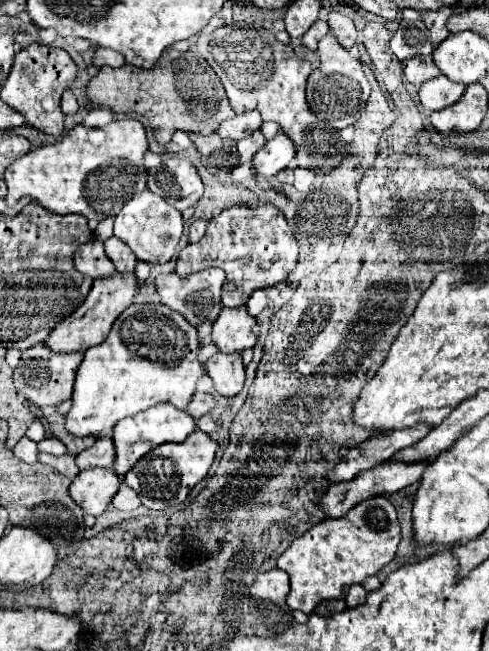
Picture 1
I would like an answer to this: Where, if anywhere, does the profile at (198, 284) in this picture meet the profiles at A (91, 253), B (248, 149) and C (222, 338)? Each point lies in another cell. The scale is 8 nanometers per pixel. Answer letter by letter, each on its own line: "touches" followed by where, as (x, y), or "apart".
A: apart
B: apart
C: touches (218, 315)

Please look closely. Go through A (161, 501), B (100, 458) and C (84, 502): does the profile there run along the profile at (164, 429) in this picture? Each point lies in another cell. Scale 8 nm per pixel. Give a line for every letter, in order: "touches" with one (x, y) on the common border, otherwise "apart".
A: touches (154, 448)
B: touches (114, 450)
C: touches (116, 474)

